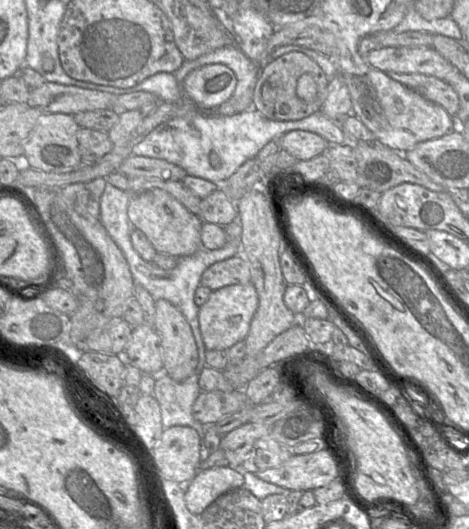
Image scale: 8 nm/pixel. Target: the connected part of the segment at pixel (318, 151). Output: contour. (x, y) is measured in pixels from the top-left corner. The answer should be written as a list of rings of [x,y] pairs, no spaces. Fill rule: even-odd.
[[[303,130],[287,132],[278,141],[281,149],[289,152],[297,161],[306,161],[320,156],[330,145],[320,135]]]

